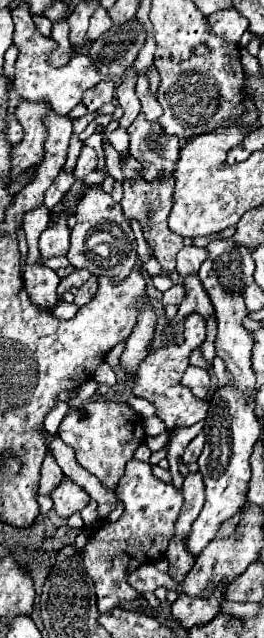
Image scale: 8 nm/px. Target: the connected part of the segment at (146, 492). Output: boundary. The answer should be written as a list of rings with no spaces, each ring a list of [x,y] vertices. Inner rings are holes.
[[[130,460],[126,464],[124,476],[120,478],[114,492],[124,502],[122,518],[114,524],[104,520],[100,528],[90,536],[84,550],[84,568],[94,582],[96,606],[102,614],[110,612],[114,606],[122,606],[128,600],[142,598],[142,594],[126,582],[126,576],[142,564],[164,558],[168,540],[174,534],[178,512],[184,504],[182,494],[172,484],[160,482],[152,474],[152,468],[140,460]]]

